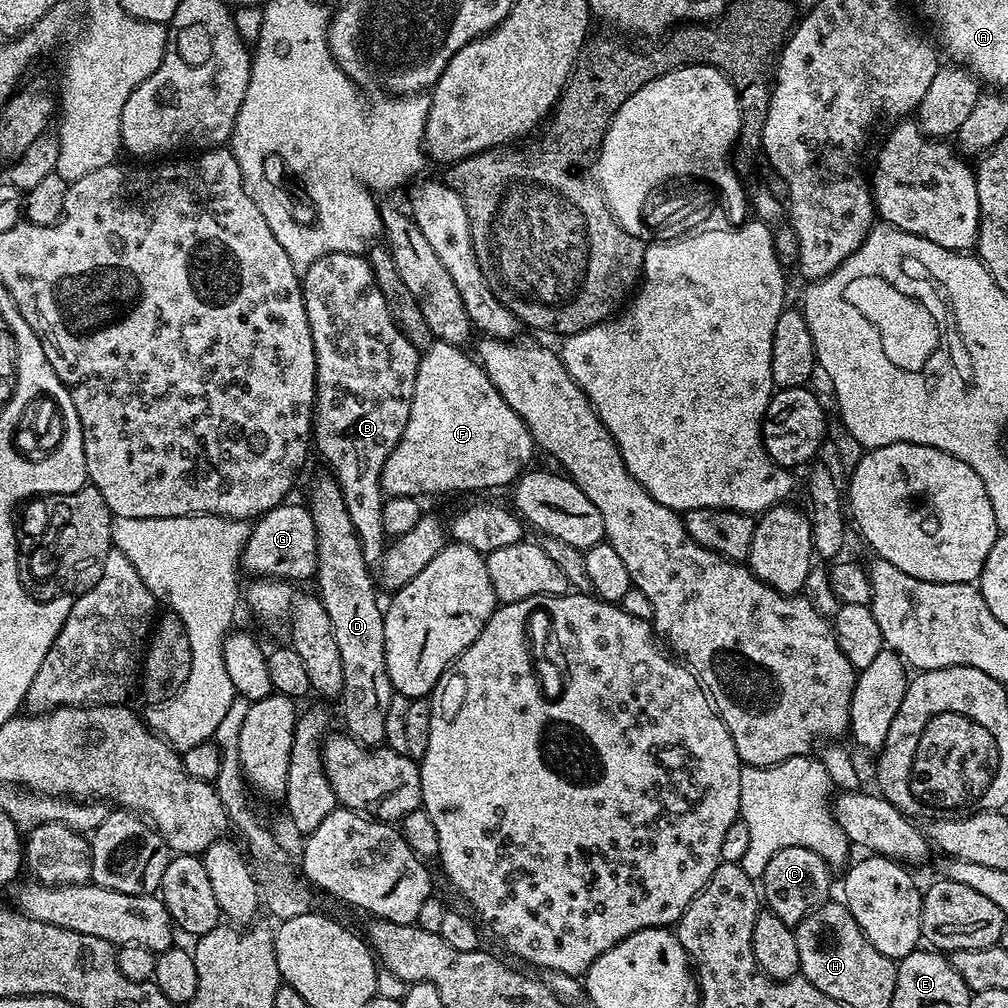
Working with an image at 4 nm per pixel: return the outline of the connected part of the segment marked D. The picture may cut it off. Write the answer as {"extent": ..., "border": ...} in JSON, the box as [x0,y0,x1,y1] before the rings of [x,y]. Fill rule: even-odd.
{"extent":[306,470,394,746],"border":[[[324,470],[324,473],[321,474],[321,476],[316,476],[313,478],[312,481],[308,484],[308,500],[306,499],[306,507],[308,509],[308,512],[310,515],[313,516],[313,522],[314,522],[314,530],[317,532],[317,566],[316,566],[316,572],[314,575],[314,583],[316,582],[317,586],[320,587],[318,589],[318,595],[320,598],[320,601],[322,602],[322,606],[326,610],[326,615],[330,618],[330,627],[334,630],[334,638],[336,640],[336,643],[338,645],[338,655],[342,658],[342,686],[344,687],[343,690],[340,691],[340,695],[338,697],[338,703],[340,703],[340,708],[342,711],[344,711],[344,724],[343,727],[346,729],[348,735],[353,736],[353,738],[358,741],[359,744],[366,744],[369,746],[380,746],[384,744],[384,735],[386,734],[386,714],[390,711],[390,698],[394,694],[392,691],[392,683],[390,682],[390,674],[386,674],[386,634],[384,633],[384,608],[382,607],[382,604],[379,604],[378,601],[376,601],[376,592],[378,593],[377,585],[374,583],[374,576],[372,573],[372,576],[370,573],[370,566],[365,563],[364,561],[364,555],[362,554],[362,546],[360,545],[360,539],[358,538],[358,534],[354,530],[354,526],[350,522],[350,513],[346,510],[346,502],[342,498],[342,490],[338,486],[338,482],[336,481],[336,477],[332,475],[331,471]]]}

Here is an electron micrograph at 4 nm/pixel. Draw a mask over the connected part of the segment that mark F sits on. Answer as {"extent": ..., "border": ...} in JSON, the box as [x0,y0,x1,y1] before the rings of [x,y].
{"extent":[380,342,534,498],"border":[[[434,342],[428,348],[423,349],[418,374],[414,382],[410,422],[406,422],[406,430],[402,430],[402,438],[398,442],[398,446],[394,446],[390,458],[386,458],[386,466],[382,466],[380,487],[384,489],[388,496],[425,498],[424,496],[436,496],[439,492],[480,492],[483,488],[500,488],[503,484],[509,483],[508,485],[511,485],[519,480],[525,469],[531,465],[528,463],[532,460],[532,452],[534,453],[534,441],[526,422],[522,422],[522,418],[518,414],[514,414],[514,410],[510,410],[510,406],[506,406],[506,402],[502,398],[502,394],[498,394],[494,382],[490,382],[490,378],[484,373],[479,363],[471,355],[468,357],[464,351],[463,347],[443,342]]]}

